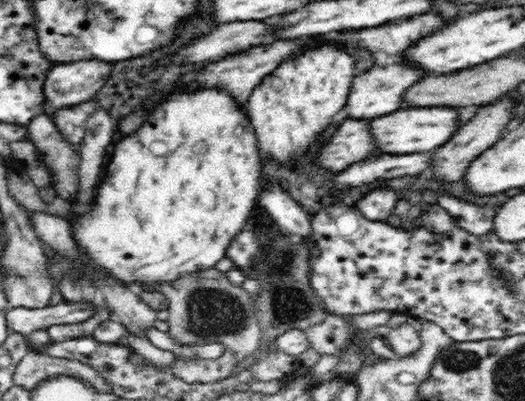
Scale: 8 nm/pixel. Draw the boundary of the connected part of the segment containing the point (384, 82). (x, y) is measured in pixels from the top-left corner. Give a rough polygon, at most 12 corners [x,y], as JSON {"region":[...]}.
{"region":[[412,65],[372,67],[349,89],[352,119],[400,107],[400,97],[428,75]]}

